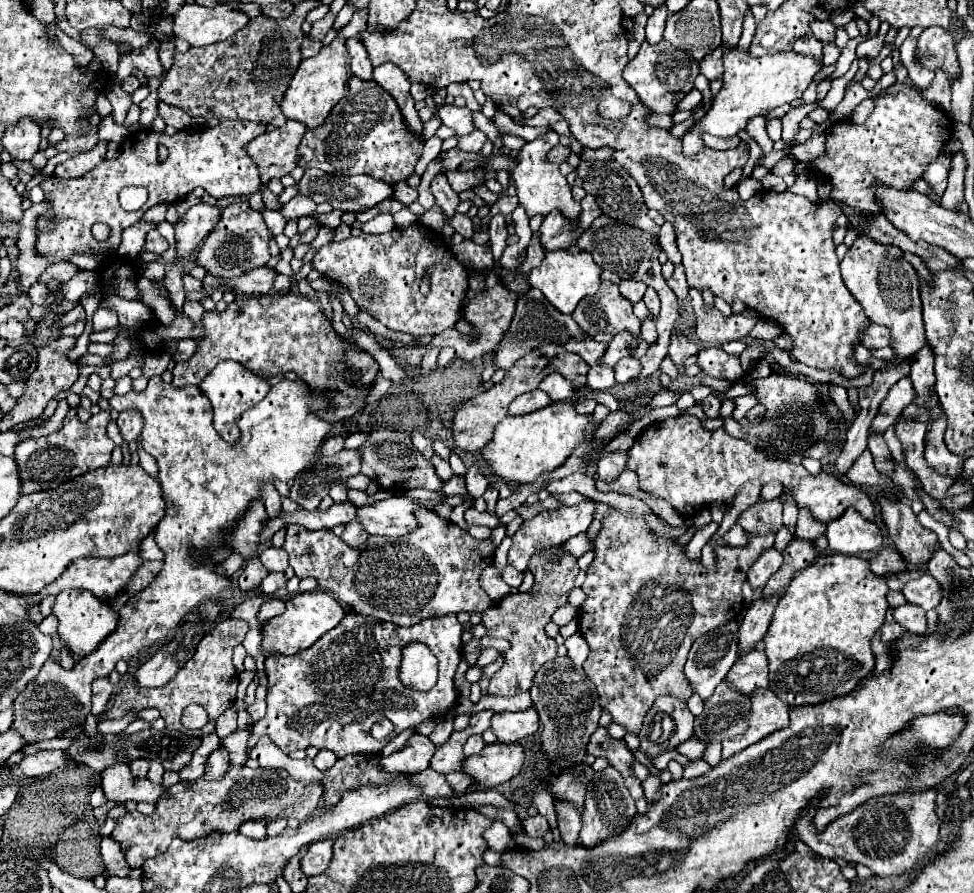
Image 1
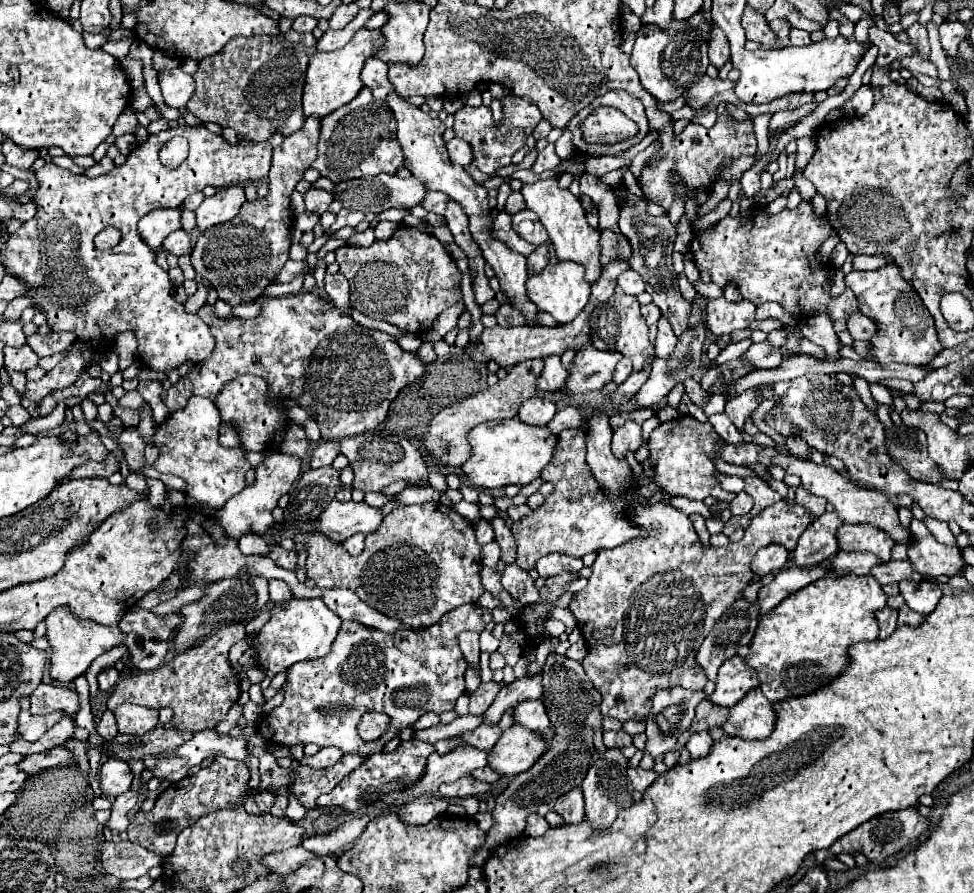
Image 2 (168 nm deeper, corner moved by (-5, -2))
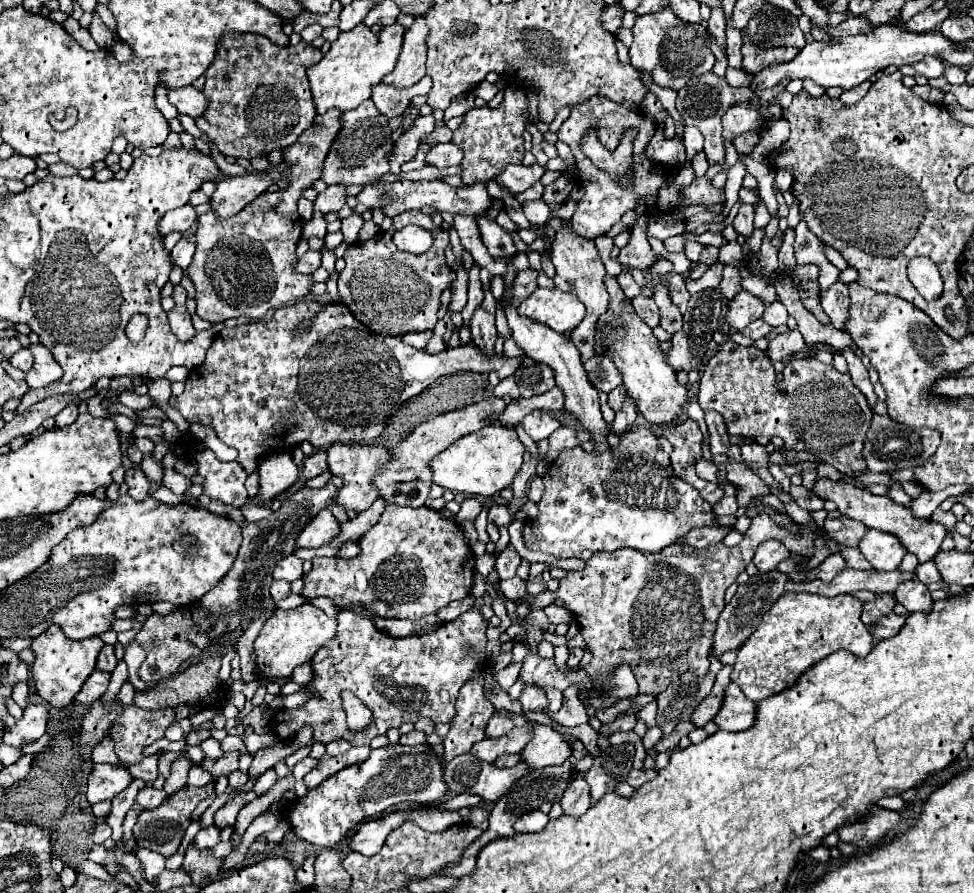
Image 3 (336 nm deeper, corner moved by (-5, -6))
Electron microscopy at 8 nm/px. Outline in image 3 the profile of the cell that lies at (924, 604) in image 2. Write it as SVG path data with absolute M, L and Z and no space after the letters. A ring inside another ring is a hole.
M907 580L899 584L895 596L907 608L907 612L931 612L933 608L931 594L927 586L921 584L919 580Z

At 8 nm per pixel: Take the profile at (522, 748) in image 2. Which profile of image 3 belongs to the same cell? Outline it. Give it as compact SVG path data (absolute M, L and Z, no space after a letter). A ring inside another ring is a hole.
M535 724L533 740L523 748L521 762L531 770L539 770L551 764L563 764L571 756L571 744L553 728Z

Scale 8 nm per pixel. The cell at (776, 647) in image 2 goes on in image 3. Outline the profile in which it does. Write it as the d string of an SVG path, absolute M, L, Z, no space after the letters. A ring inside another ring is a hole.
M785 592L771 606L757 630L737 650L737 662L733 666L731 680L753 702L771 698L785 688L791 688L807 668L821 662L837 650L849 650L855 656L867 656L877 640L869 628L861 622L861 600L851 594L839 594L833 598L809 594L809 592Z

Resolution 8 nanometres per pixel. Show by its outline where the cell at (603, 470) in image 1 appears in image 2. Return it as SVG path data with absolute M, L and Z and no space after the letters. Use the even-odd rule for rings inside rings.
M625 422L623 426L615 428L613 434L613 442L611 448L615 452L615 456L623 458L627 450L637 450L641 446L641 426L635 422Z

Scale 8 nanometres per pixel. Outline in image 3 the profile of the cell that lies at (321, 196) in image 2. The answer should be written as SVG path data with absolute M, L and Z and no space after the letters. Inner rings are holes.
M327 186L327 190L323 190L315 200L313 200L313 206L315 210L327 214L327 212L337 212L345 206L345 186Z

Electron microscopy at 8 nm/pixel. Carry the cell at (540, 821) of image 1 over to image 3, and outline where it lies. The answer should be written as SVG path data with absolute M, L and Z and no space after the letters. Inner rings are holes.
M535 810L535 812L523 814L515 822L515 830L517 832L543 832L543 828L547 826L547 822L549 822L547 814L543 814L541 810Z

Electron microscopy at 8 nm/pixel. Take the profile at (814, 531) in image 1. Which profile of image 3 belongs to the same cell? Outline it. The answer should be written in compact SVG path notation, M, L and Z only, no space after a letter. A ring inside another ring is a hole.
M791 486L791 490L789 490L789 494L791 494L791 498L801 506L801 508L805 508L805 510L821 510L823 508L823 504L825 504L825 500L821 500L819 496L815 496L811 490L807 490L805 486Z

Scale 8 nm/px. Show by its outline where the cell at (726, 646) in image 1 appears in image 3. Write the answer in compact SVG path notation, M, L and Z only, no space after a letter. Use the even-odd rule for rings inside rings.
M773 570L767 574L757 574L757 576L749 578L747 584L741 584L737 588L735 596L723 608L723 612L719 614L719 620L717 620L717 630L713 634L713 648L711 648L715 658L719 658L727 650L739 650L743 646L747 636L751 636L751 632L755 632L755 628L759 626L763 612L767 612L767 608L771 608L771 604L775 604L775 600L783 594L785 582L787 582L787 576L779 570Z

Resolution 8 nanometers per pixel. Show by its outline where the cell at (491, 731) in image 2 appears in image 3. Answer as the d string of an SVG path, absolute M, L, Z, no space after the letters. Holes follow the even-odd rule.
M491 716L487 728L485 728L485 738L491 738L491 736L503 736L507 732L513 730L513 722L505 716Z

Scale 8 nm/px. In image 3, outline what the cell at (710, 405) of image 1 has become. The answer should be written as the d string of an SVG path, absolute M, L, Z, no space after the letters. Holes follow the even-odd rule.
M745 442L745 444L741 444L741 456L743 456L743 460L745 460L753 470L757 470L759 478L761 478L767 486L771 486L771 488L781 488L781 486L773 480L773 476L769 474L769 464L767 464L767 450L765 450L765 446L759 446L759 444L755 444L755 442Z

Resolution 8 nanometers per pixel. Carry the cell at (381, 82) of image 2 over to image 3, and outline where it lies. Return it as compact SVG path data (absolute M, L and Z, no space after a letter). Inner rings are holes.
M425 76L421 82L417 82L411 88L391 88L391 84L375 84L373 92L371 92L371 100L375 102L375 106L379 108L381 114L385 114L387 118L395 118L401 116L409 104L409 100L417 94L427 94L431 88L431 78Z

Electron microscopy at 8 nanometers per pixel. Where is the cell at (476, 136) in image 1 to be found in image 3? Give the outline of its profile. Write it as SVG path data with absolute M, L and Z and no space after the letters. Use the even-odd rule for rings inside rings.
M453 142L447 144L437 144L431 148L427 154L427 162L437 168L447 168L447 166L459 166L463 160L463 150L455 146Z

